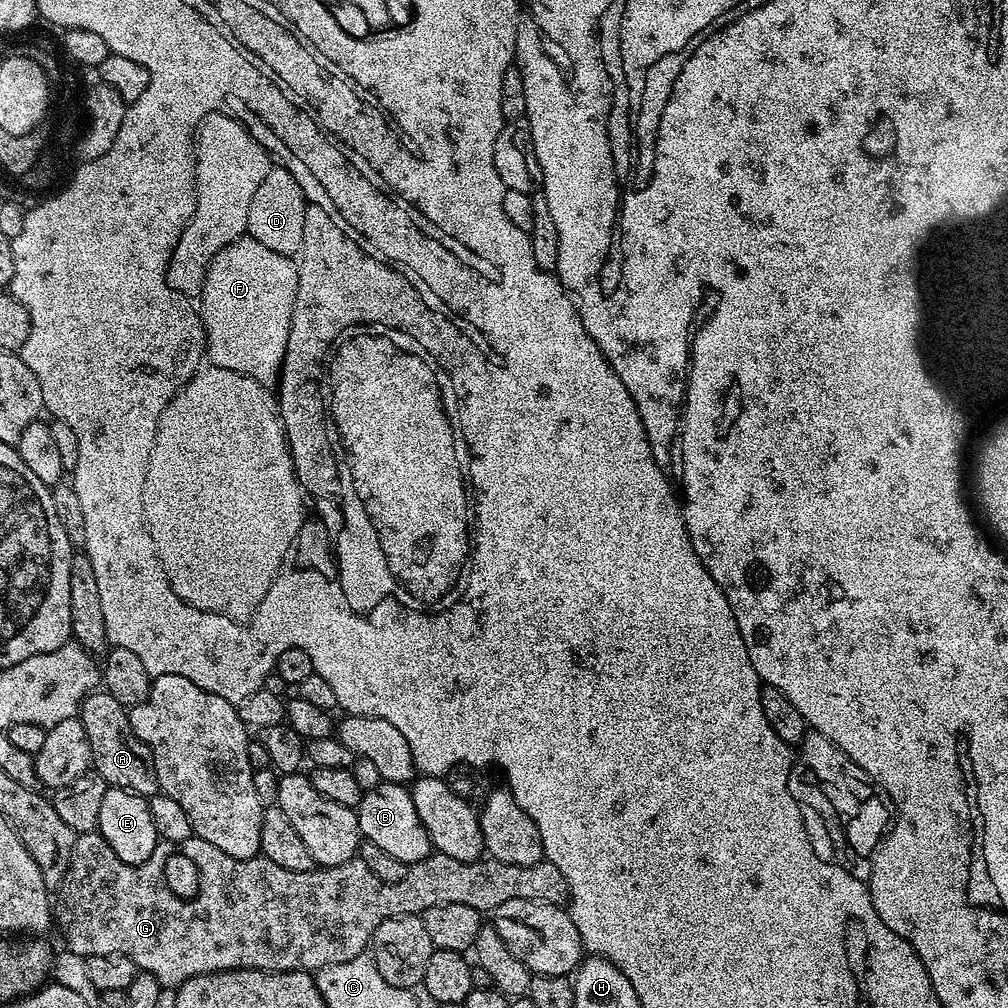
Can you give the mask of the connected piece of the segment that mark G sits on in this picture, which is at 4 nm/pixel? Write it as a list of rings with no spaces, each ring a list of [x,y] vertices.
[[[99,830],[79,833],[74,842],[74,850],[70,854],[68,869],[58,889],[60,897],[57,900],[55,897],[54,900],[54,924],[55,927],[60,927],[60,932],[64,935],[65,942],[68,943],[65,944],[67,951],[83,957],[93,956],[94,954],[126,954],[126,958],[130,958],[130,962],[134,962],[139,971],[154,974],[154,978],[158,978],[161,989],[175,990],[180,987],[182,982],[186,982],[192,976],[201,976],[211,972],[225,972],[235,968],[257,968],[263,972],[299,972],[301,970],[325,968],[338,962],[350,962],[350,958],[365,955],[366,949],[372,943],[374,930],[378,930],[378,926],[382,926],[382,922],[386,918],[414,916],[430,910],[430,906],[446,906],[446,902],[459,902],[461,906],[474,906],[474,910],[478,910],[482,914],[491,914],[495,912],[498,906],[502,906],[502,902],[510,902],[514,898],[559,905],[563,905],[568,898],[568,883],[566,878],[562,878],[562,870],[558,870],[558,866],[554,866],[547,858],[538,861],[534,866],[510,866],[506,862],[498,862],[491,858],[481,858],[474,862],[458,862],[458,858],[450,858],[450,854],[433,851],[432,855],[422,858],[417,864],[411,865],[406,878],[402,878],[402,882],[387,884],[382,882],[378,878],[378,874],[374,874],[374,870],[370,870],[370,866],[366,866],[366,862],[359,858],[347,860],[338,866],[330,866],[329,868],[317,866],[310,872],[299,872],[298,870],[286,870],[286,866],[277,866],[261,855],[239,860],[222,850],[218,850],[218,846],[214,846],[214,842],[206,842],[201,836],[194,834],[178,846],[178,851],[186,854],[190,858],[190,862],[194,862],[194,866],[198,866],[200,885],[196,896],[190,900],[183,900],[175,896],[170,890],[170,886],[166,886],[164,881],[166,858],[172,855],[173,851],[173,845],[160,842],[157,843],[154,854],[150,854],[150,858],[146,858],[146,862],[127,864],[122,862],[122,858],[118,858],[118,854],[114,854],[114,850],[110,850],[106,838],[102,838]]]

